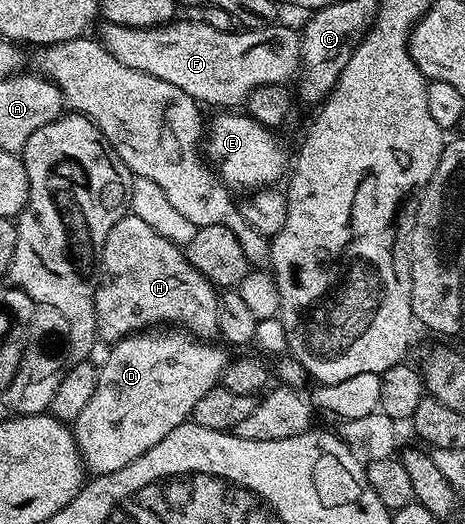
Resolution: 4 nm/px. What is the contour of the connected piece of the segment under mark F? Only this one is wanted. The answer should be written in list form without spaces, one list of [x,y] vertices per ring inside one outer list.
[[[176,18],[170,23],[163,23],[159,27],[126,27],[125,25],[117,25],[116,23],[104,22],[103,35],[101,34],[101,42],[103,48],[109,53],[113,53],[113,57],[117,57],[117,61],[121,61],[121,65],[125,65],[129,69],[137,69],[141,73],[149,73],[149,77],[157,77],[157,81],[169,81],[169,85],[177,85],[177,89],[181,89],[181,93],[189,93],[189,97],[193,97],[196,103],[211,107],[219,107],[215,109],[239,109],[247,102],[247,98],[258,86],[290,84],[290,79],[294,80],[301,71],[301,60],[299,58],[299,44],[301,35],[298,30],[295,31],[291,27],[279,27],[280,25],[272,25],[270,27],[261,27],[258,29],[232,29],[230,31],[222,31],[221,29],[213,29],[213,25],[204,23],[202,18],[195,19]]]

